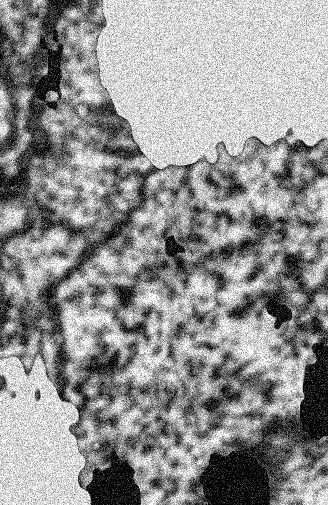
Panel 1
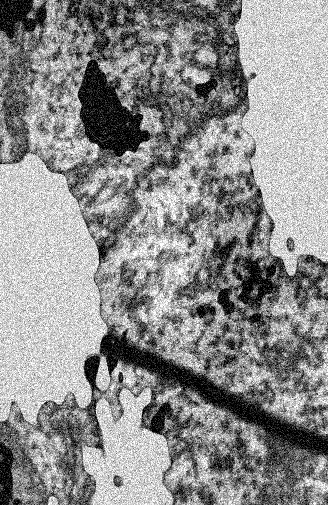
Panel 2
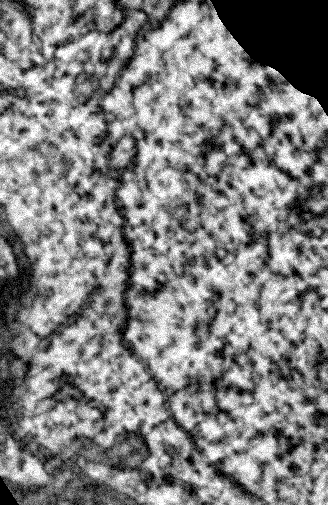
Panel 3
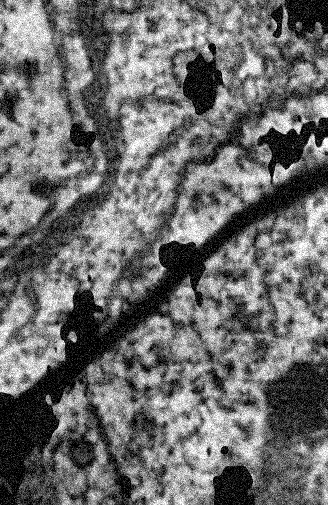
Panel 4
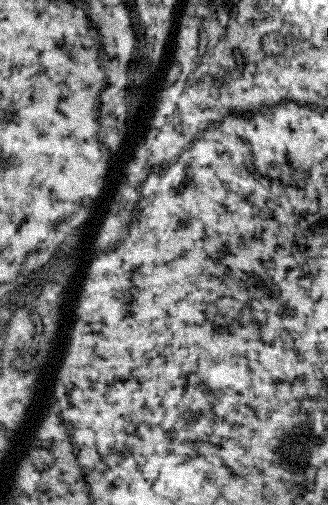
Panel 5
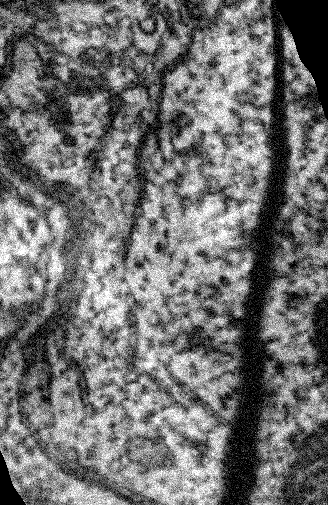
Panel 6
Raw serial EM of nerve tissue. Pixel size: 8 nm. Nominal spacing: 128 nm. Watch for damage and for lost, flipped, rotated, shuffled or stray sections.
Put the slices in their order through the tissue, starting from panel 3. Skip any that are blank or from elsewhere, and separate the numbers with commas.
3, 1, 2, 6, 4, 5

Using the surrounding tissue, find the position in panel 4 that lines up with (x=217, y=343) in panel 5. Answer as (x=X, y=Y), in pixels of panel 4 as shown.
(x=225, y=308)

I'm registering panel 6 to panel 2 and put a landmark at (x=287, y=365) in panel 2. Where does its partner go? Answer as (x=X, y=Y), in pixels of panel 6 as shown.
(x=306, y=236)

